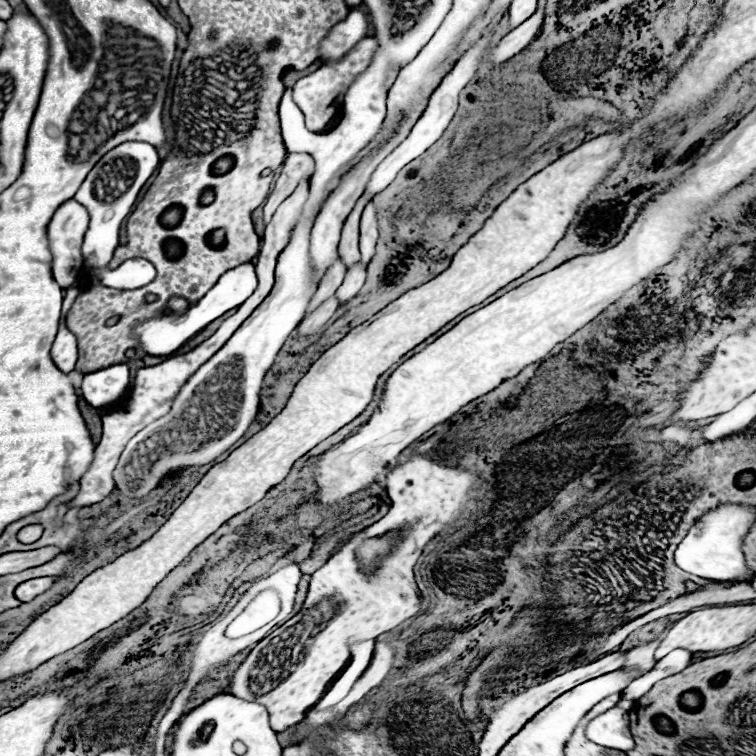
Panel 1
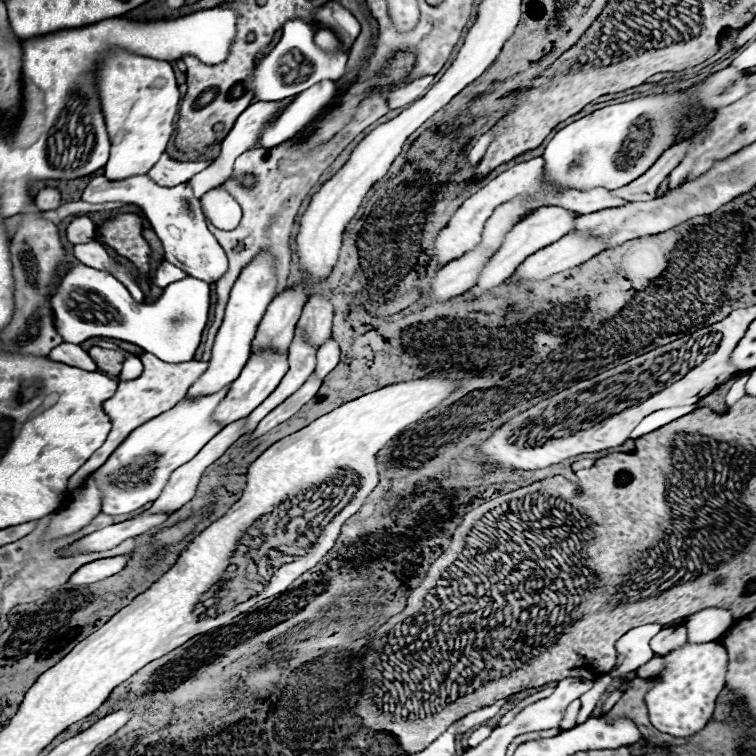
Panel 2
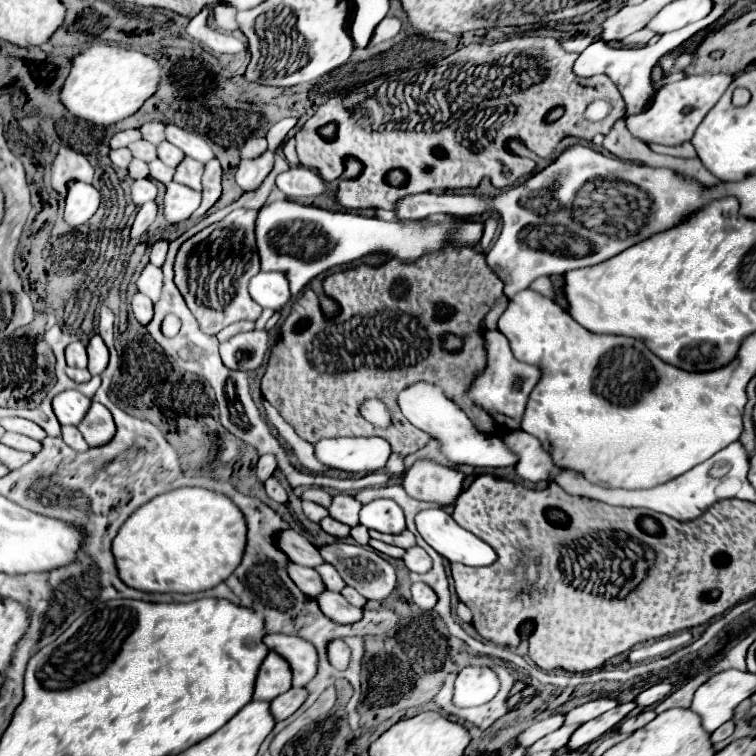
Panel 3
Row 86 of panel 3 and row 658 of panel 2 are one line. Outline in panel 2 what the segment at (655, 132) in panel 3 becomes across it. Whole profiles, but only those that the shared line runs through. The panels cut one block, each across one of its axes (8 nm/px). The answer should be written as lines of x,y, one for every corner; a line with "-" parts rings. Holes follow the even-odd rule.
686,642
670,650
670,654
662,658
666,666
656,678
652,678
656,680
656,686
652,686
644,696
650,722
654,724
656,730
670,736
676,738
692,736
700,732
712,718
716,698
724,690
724,682
726,682
728,654
724,646
718,642
702,642
702,644

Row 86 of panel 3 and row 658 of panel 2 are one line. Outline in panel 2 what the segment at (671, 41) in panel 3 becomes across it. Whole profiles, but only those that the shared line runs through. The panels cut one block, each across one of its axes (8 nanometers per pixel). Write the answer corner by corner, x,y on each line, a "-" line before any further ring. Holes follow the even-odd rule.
644,624
644,626
638,626
638,628
628,630
616,642
618,658
616,658
616,670
612,672
612,676
620,676
620,674
626,674
626,672
638,670
648,660
652,660
654,658
654,652
650,650
650,644
648,642
660,630
662,630
660,624

